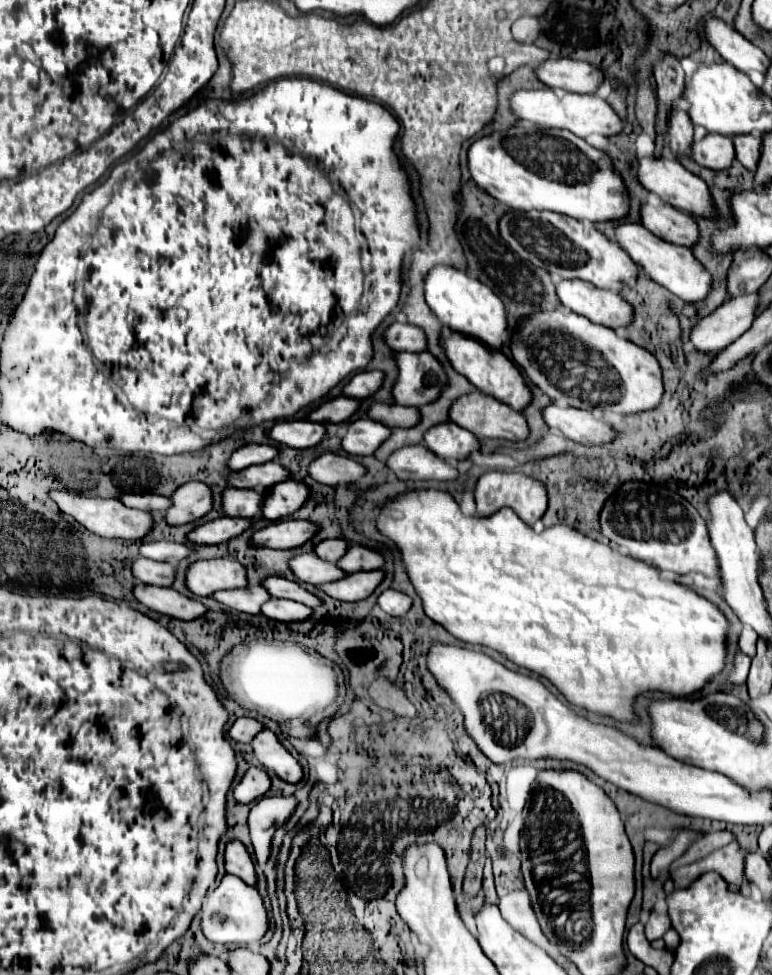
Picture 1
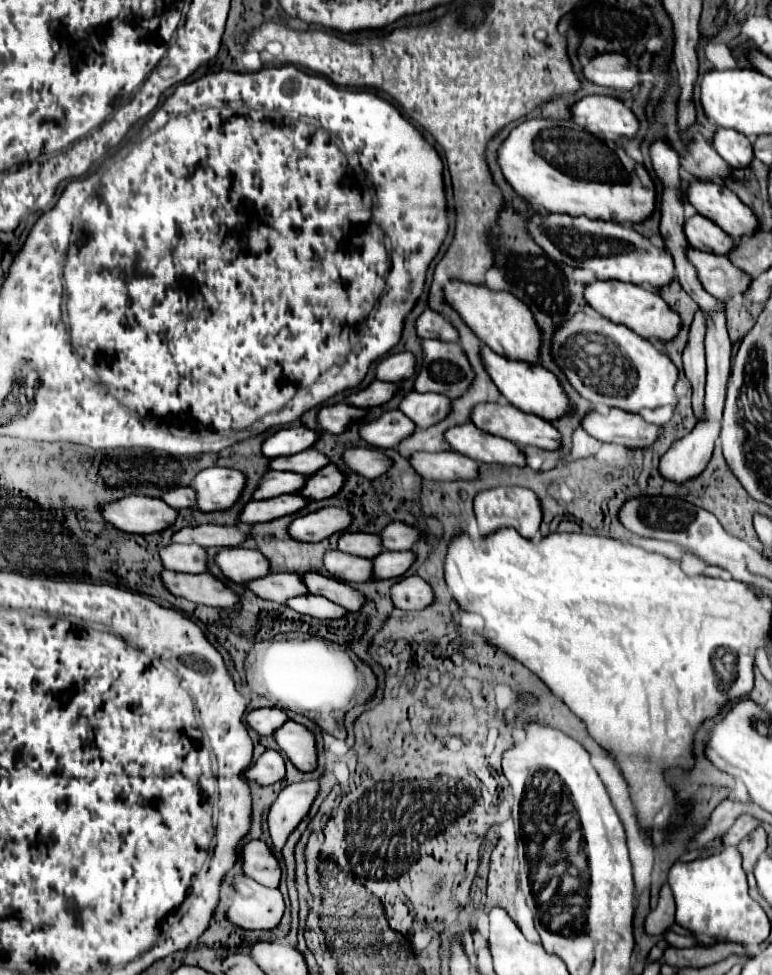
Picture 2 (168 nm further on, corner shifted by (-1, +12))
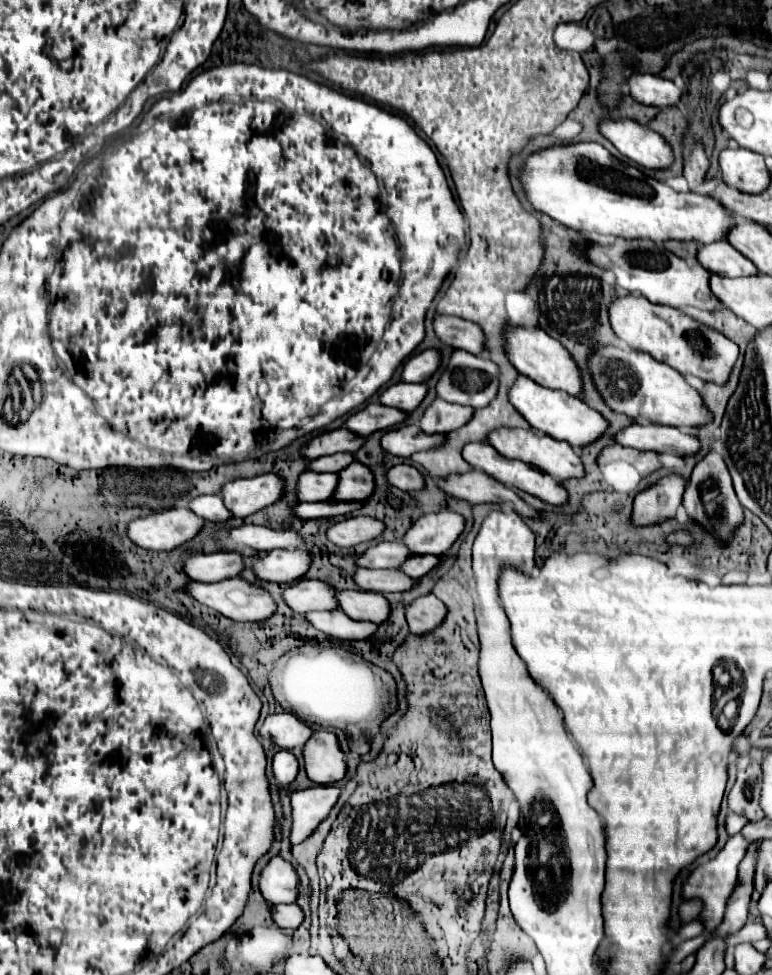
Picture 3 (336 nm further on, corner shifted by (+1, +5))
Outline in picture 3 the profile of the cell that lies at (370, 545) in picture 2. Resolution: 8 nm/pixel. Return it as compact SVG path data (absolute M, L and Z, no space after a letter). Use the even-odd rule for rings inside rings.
M379 542L367 548L367 552L357 560L363 568L399 568L413 552L403 542Z

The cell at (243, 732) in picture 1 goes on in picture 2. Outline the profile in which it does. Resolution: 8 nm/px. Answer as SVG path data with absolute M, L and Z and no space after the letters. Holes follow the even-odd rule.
M277 707L253 709L251 713L247 713L247 725L259 735L271 735L279 725L283 725L283 721L287 721L287 715Z

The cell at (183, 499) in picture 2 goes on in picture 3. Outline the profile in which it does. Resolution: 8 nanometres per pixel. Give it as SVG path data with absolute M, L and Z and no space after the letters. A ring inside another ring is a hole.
M197 496L189 502L189 508L197 512L197 516L209 520L209 522L225 522L233 514L225 508L221 496Z

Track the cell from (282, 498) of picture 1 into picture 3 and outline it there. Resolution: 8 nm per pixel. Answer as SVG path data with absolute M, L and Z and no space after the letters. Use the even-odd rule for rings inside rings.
M353 462L349 468L339 472L339 486L335 492L337 500L345 502L367 500L373 492L375 492L375 478L365 464Z

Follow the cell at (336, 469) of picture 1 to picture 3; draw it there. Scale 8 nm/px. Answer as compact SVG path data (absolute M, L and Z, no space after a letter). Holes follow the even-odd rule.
M399 464L395 468L389 470L387 474L389 484L405 490L405 492L415 492L415 490L423 490L425 488L425 478L423 474L409 464Z

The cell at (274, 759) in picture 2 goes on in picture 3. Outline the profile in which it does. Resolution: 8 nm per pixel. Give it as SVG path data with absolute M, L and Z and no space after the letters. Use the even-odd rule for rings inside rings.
M279 750L273 758L273 776L275 776L275 780L283 788L287 788L297 778L297 772L299 772L297 758L287 750Z

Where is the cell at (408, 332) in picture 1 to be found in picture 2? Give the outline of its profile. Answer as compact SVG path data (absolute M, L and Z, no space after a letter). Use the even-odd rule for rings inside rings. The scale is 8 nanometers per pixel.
M427 309L421 313L421 317L415 321L417 335L421 339L441 339L441 341L457 341L457 333L453 325L439 313Z

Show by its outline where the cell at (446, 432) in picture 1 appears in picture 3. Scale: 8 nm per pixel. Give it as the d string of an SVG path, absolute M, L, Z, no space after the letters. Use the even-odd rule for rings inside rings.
M471 442L471 444L467 444L467 446L463 448L463 458L465 458L475 470L481 470L481 472L493 476L493 478L499 480L501 484L519 488L519 490L523 490L523 492L527 492L527 494L531 494L531 496L543 500L545 504L551 504L551 506L567 506L567 502L569 502L567 490L565 490L559 482L555 482L555 478L551 478L549 474L545 474L545 472L541 472L541 470L537 470L537 468L533 468L533 466L521 462L521 460L511 460L511 458L501 456L491 444L485 444L485 442Z

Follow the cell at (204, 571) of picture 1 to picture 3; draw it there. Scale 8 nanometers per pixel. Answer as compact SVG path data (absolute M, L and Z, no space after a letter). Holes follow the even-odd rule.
M305 548L297 550L271 550L265 560L255 562L255 574L269 582L295 582L301 580L311 568L311 552Z

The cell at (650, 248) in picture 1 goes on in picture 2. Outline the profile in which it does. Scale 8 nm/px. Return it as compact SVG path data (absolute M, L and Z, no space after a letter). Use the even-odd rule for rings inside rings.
M687 247L685 253L691 265L697 269L697 279L703 289L717 299L731 299L741 295L747 283L751 283L751 277L737 269L725 255L705 253L695 247Z

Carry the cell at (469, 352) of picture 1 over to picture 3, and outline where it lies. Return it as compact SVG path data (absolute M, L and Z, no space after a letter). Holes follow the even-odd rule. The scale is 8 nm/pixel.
M519 376L517 382L513 384L511 392L509 392L509 400L511 404L521 412L521 416L535 428L541 430L543 434L569 442L573 448L583 448L589 444L595 444L603 432L607 430L609 422L593 408L589 408L585 402L581 402L579 398L573 396L565 396L563 392L557 390L549 390L549 388L541 388L539 384L533 384L533 380Z

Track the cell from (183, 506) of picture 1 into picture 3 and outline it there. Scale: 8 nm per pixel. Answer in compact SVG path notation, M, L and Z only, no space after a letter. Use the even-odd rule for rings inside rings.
M261 474L257 478L235 480L223 486L221 498L237 518L255 514L285 496L283 478L277 474Z

